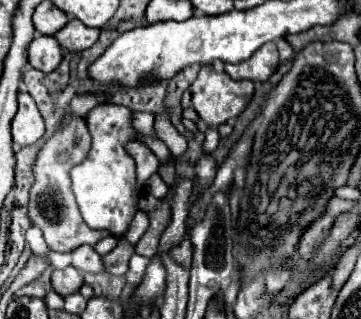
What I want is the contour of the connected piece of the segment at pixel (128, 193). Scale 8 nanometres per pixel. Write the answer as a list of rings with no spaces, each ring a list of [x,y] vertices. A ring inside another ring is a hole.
[[[100,104],[90,110],[86,124],[92,134],[92,148],[86,160],[74,166],[70,172],[72,188],[84,222],[96,230],[110,230],[114,236],[122,236],[126,232],[138,210],[138,196],[134,196],[136,168],[134,160],[124,150],[124,144],[136,136],[130,116],[132,112],[118,104]]]

